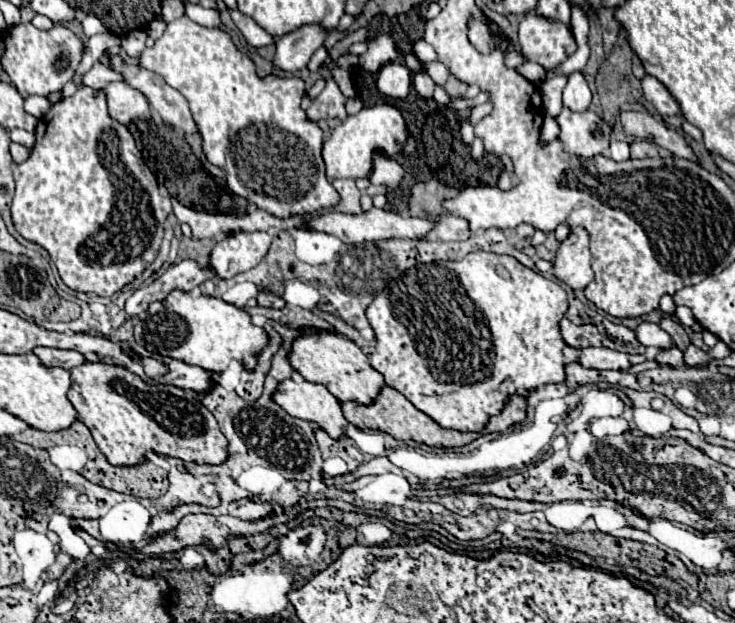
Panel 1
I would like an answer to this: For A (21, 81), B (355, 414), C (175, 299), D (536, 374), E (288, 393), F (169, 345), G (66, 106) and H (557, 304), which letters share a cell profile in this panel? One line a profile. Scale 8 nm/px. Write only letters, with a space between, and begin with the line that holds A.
A
B
C F
D H
E
G

